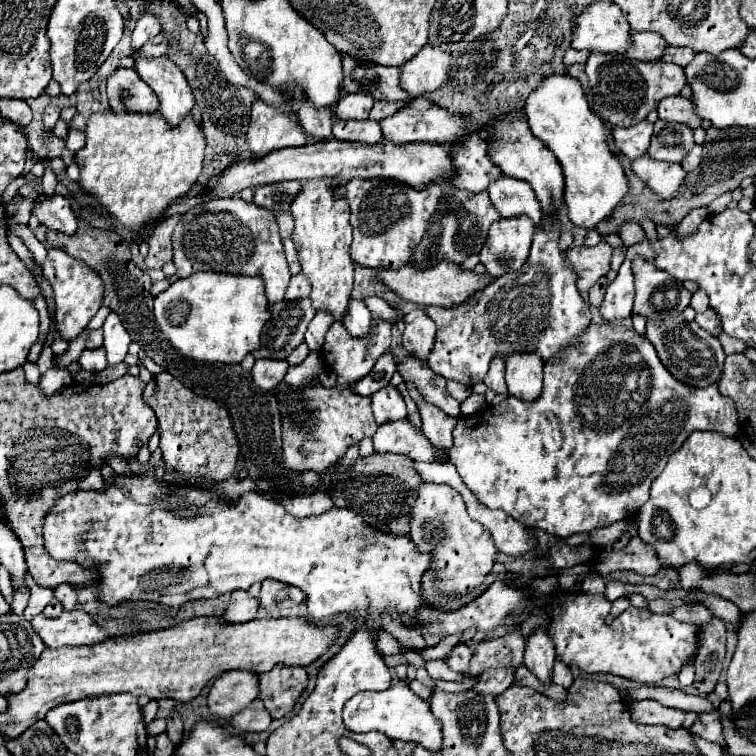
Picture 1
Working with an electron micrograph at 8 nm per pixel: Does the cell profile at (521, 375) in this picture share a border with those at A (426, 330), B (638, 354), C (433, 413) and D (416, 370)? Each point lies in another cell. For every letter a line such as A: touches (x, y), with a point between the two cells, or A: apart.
A: apart
B: touches (540, 391)
C: apart
D: apart

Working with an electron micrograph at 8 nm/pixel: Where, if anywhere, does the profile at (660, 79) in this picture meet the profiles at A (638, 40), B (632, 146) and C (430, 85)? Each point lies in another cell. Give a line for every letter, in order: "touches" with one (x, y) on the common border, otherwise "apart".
A: touches (640, 59)
B: touches (630, 125)
C: apart

